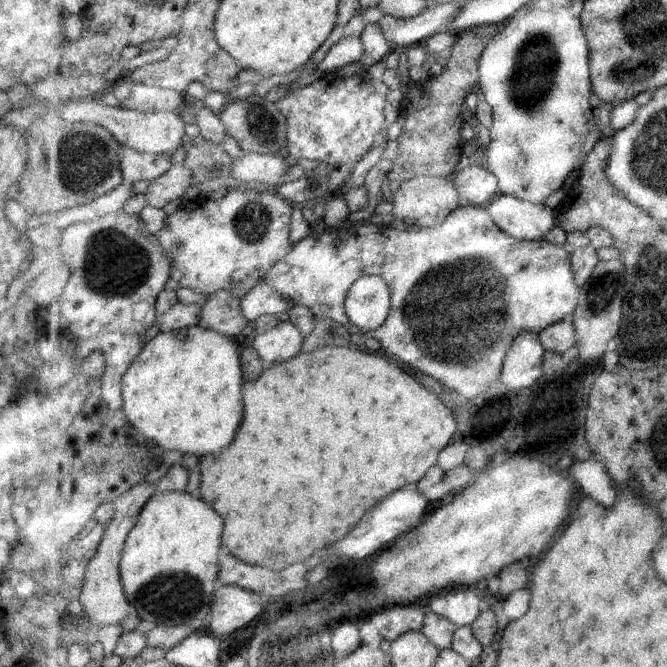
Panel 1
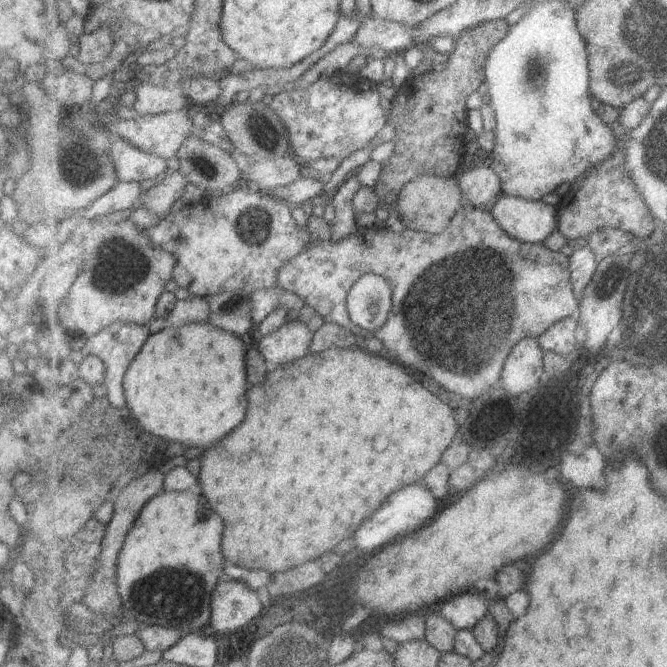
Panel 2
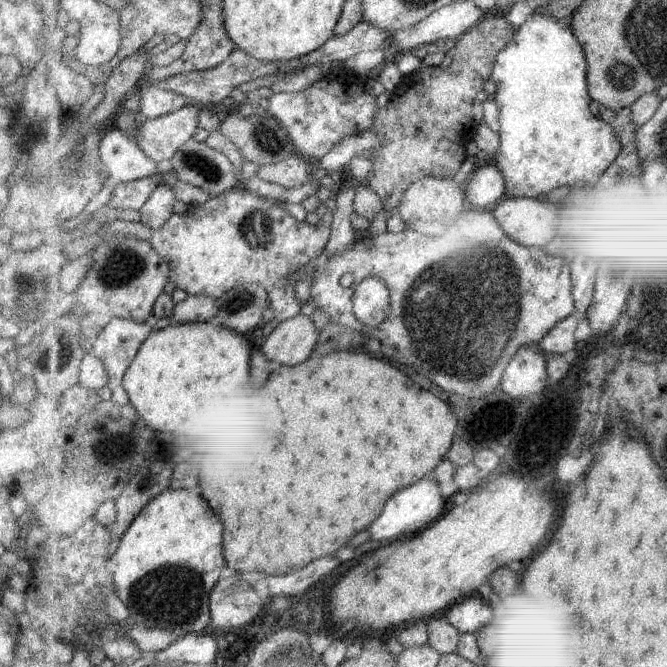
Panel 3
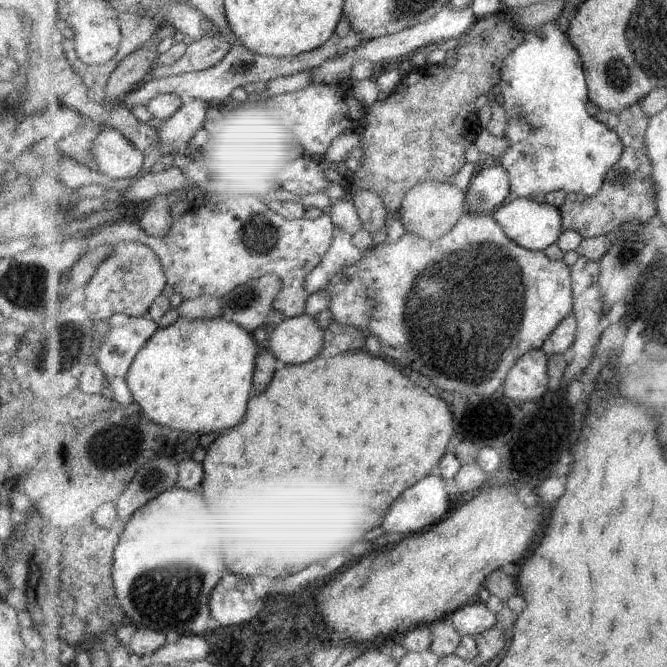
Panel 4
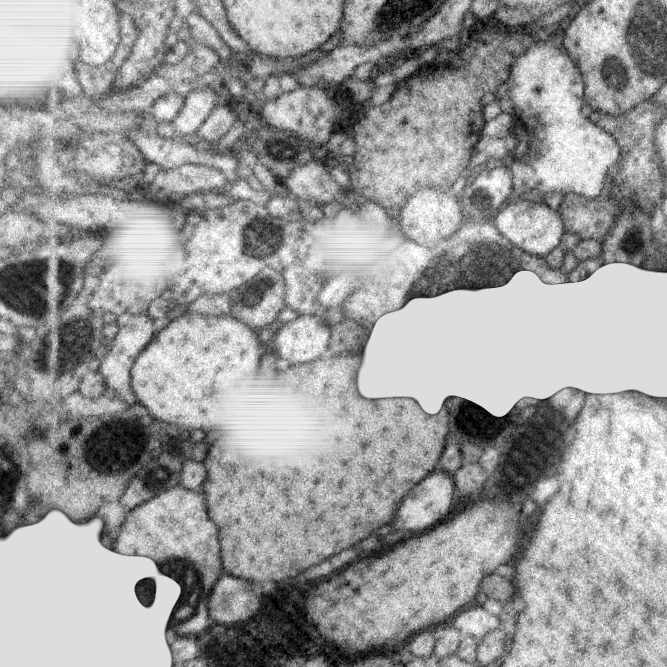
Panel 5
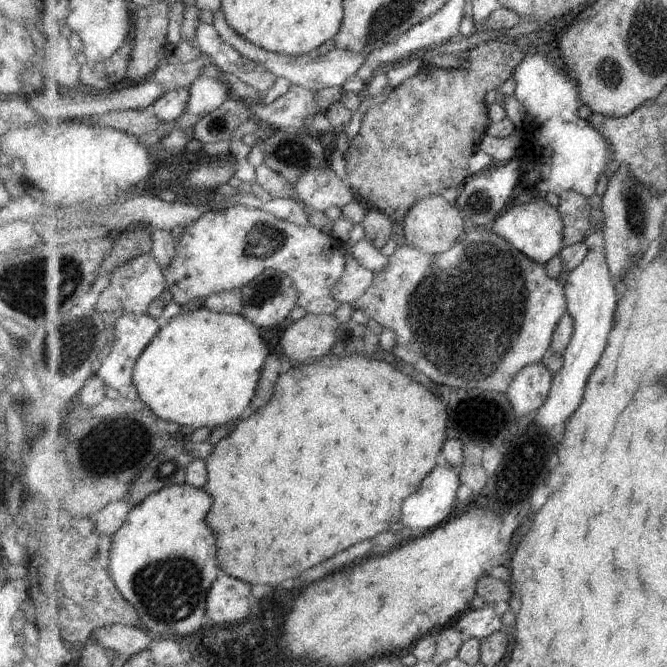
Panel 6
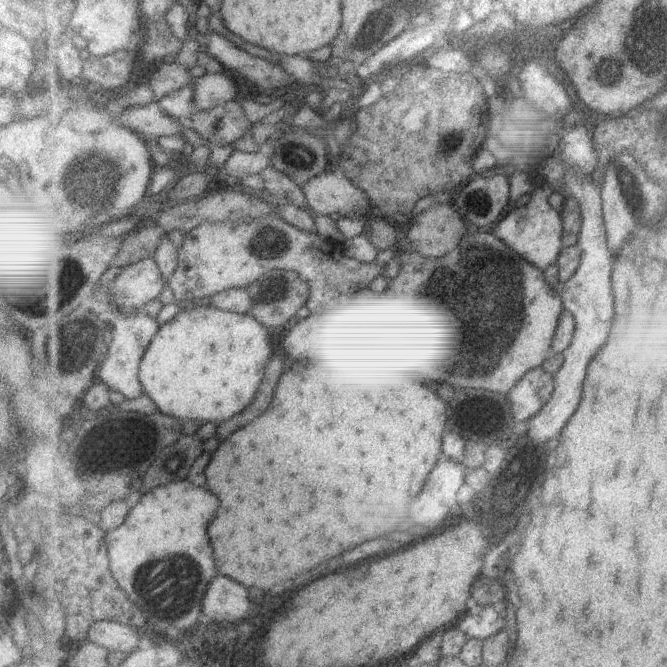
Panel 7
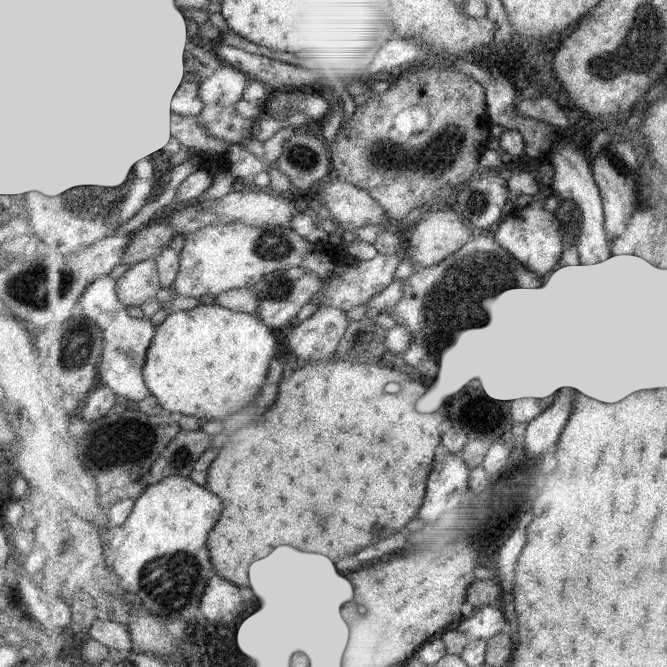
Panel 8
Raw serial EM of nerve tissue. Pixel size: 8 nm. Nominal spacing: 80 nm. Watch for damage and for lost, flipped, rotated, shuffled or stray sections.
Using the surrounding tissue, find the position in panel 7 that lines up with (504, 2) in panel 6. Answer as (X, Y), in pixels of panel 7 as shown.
(504, 2)

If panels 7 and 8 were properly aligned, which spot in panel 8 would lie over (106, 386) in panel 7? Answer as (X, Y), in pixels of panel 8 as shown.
(106, 386)

